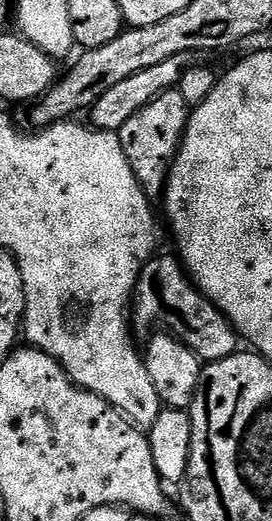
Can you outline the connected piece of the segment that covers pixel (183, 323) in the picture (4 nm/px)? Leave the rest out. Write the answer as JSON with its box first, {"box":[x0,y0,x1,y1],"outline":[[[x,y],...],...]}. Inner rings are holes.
{"box":[134,253,241,364],"outline":[[[174,253],[162,254],[150,258],[135,286],[134,329],[151,332],[156,328],[169,328],[170,334],[184,342],[203,364],[225,360],[236,354],[240,349],[241,339],[231,327],[230,320],[199,291],[182,261]]]}

